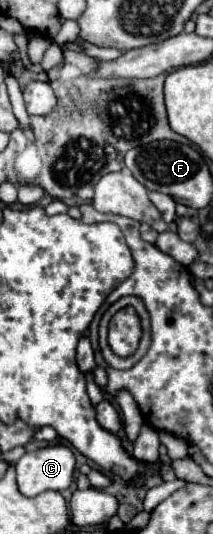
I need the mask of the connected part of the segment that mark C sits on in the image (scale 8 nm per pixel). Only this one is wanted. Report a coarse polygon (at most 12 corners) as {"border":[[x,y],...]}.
{"border":[[69,446],[25,452],[17,468],[23,496],[73,482]]}

